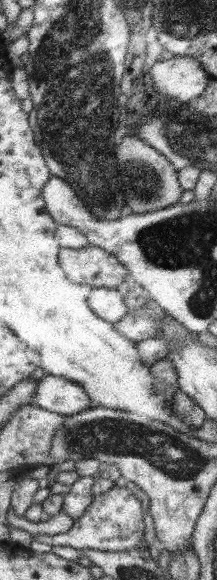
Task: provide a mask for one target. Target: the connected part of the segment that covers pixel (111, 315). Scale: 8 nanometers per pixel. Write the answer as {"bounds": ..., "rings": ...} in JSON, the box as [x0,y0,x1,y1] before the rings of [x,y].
{"bounds":[89,287,131,324],"rings":[[[94,287],[89,305],[98,316],[115,324],[131,312],[121,289]]]}

